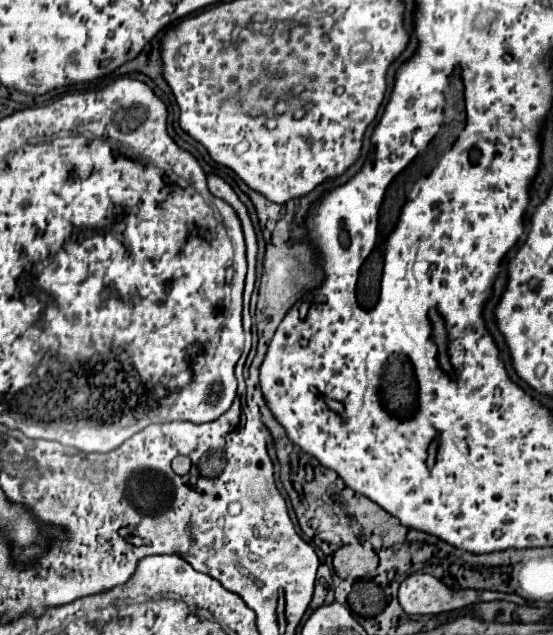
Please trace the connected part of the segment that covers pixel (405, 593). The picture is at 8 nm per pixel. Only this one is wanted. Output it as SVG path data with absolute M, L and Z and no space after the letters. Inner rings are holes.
M411 574L399 586L399 604L407 614L441 614L481 602L477 590L451 590L431 574Z

